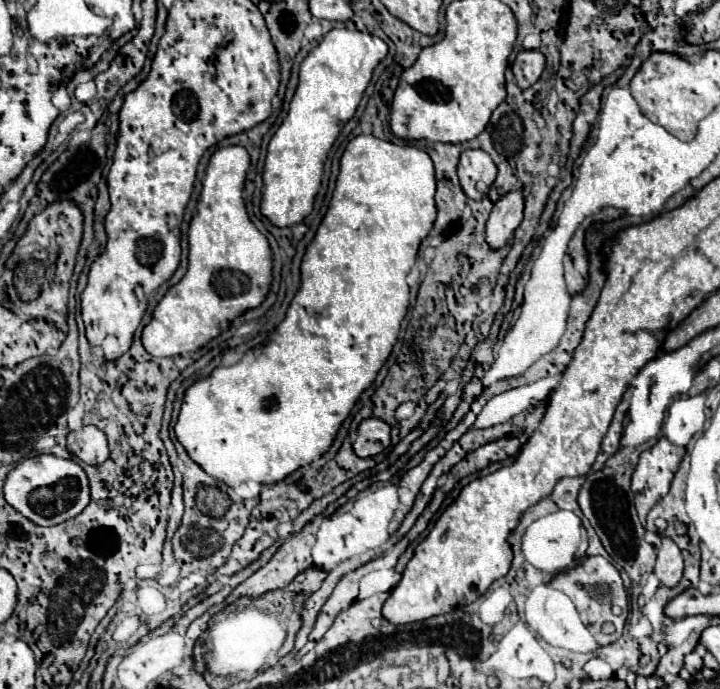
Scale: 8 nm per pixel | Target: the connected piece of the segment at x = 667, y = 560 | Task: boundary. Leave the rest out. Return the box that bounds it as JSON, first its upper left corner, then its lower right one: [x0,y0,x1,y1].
[654,538,684,588]

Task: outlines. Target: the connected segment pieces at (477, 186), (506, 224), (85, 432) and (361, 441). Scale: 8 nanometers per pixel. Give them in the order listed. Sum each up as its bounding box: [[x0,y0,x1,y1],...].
[[458,150,496,200],[486,192,524,250],[68,426,108,464],[352,418,390,458]]

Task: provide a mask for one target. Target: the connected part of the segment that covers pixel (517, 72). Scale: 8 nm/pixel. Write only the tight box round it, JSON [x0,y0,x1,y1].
[512,50,546,88]

